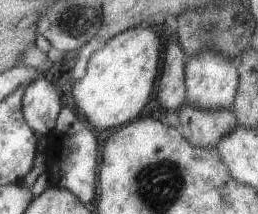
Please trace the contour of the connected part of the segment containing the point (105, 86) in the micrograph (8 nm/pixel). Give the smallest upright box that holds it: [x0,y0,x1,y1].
[70,26,160,132]

